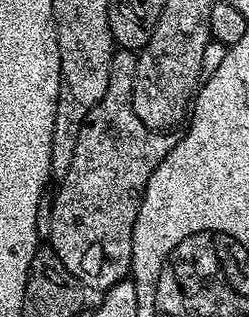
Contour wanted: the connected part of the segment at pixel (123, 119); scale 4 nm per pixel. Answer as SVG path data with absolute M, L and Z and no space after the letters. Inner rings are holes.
M114 49L109 69L107 92L103 100L77 129L75 152L65 177L60 179L57 194L52 195L51 232L48 245L75 276L82 287L104 292L116 283L113 270L121 258L121 246L133 242L117 226L117 214L109 214L109 194L133 194L133 210L139 212L145 185L155 168L175 148L177 138L159 130L148 130L135 116L133 81L137 75L137 54L132 50ZM90 286L90 287L89 287Z

